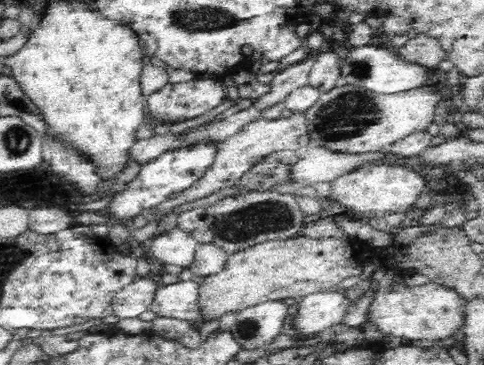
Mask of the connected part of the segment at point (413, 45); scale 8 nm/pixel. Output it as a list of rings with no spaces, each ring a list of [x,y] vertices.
[[[419,34],[394,50],[404,61],[416,63],[430,70],[437,69],[442,61],[448,59],[448,52],[438,39]]]

